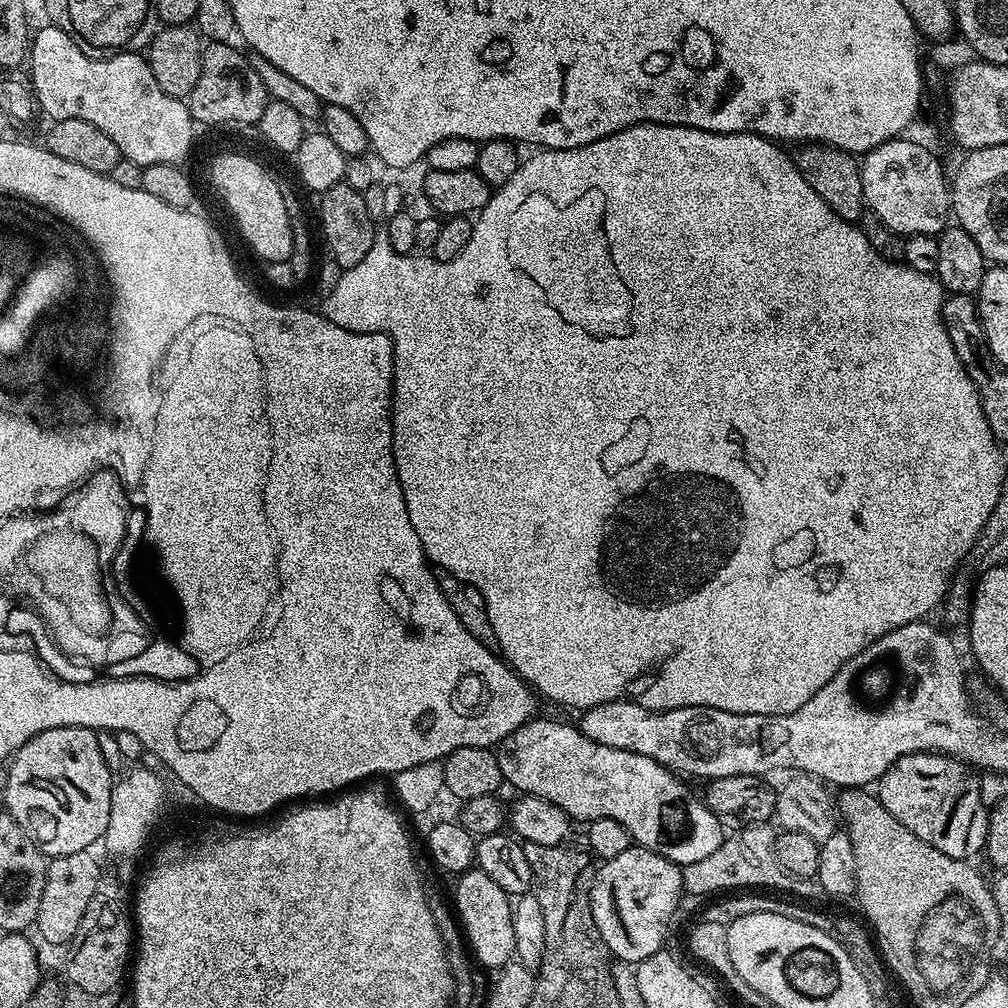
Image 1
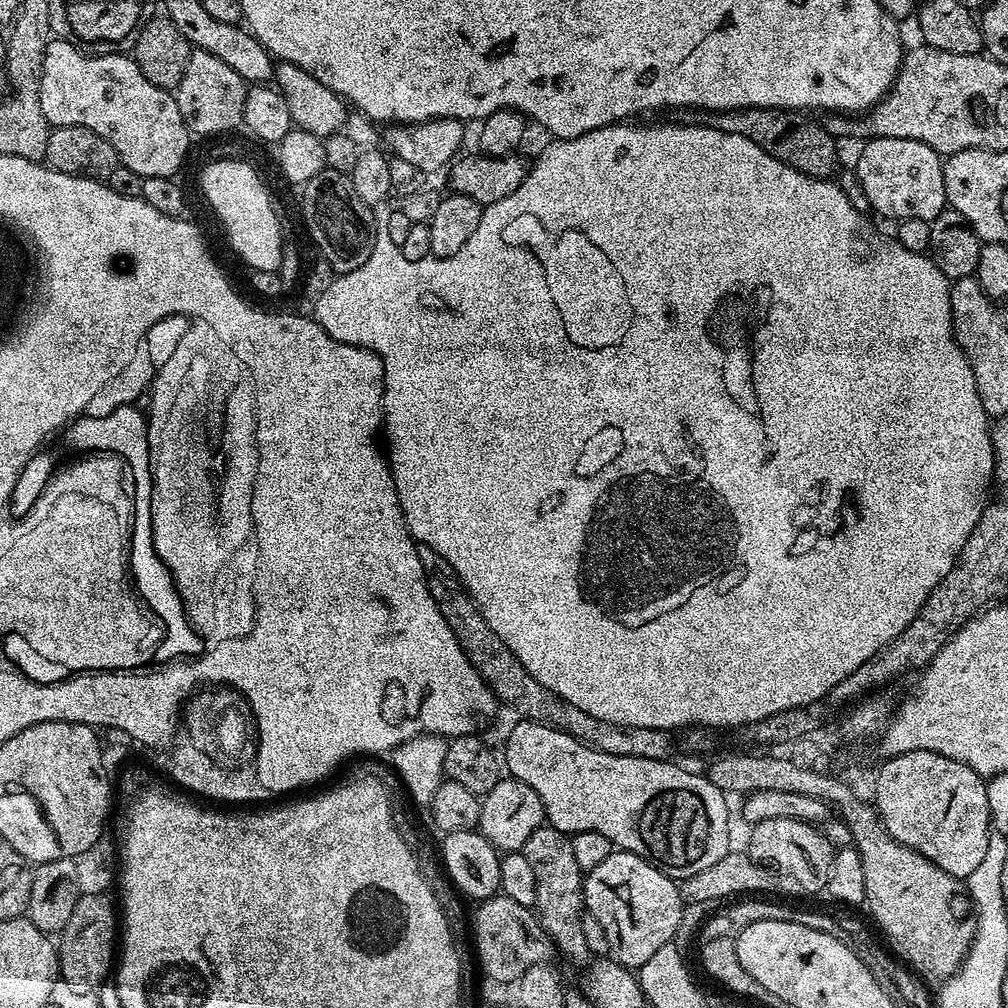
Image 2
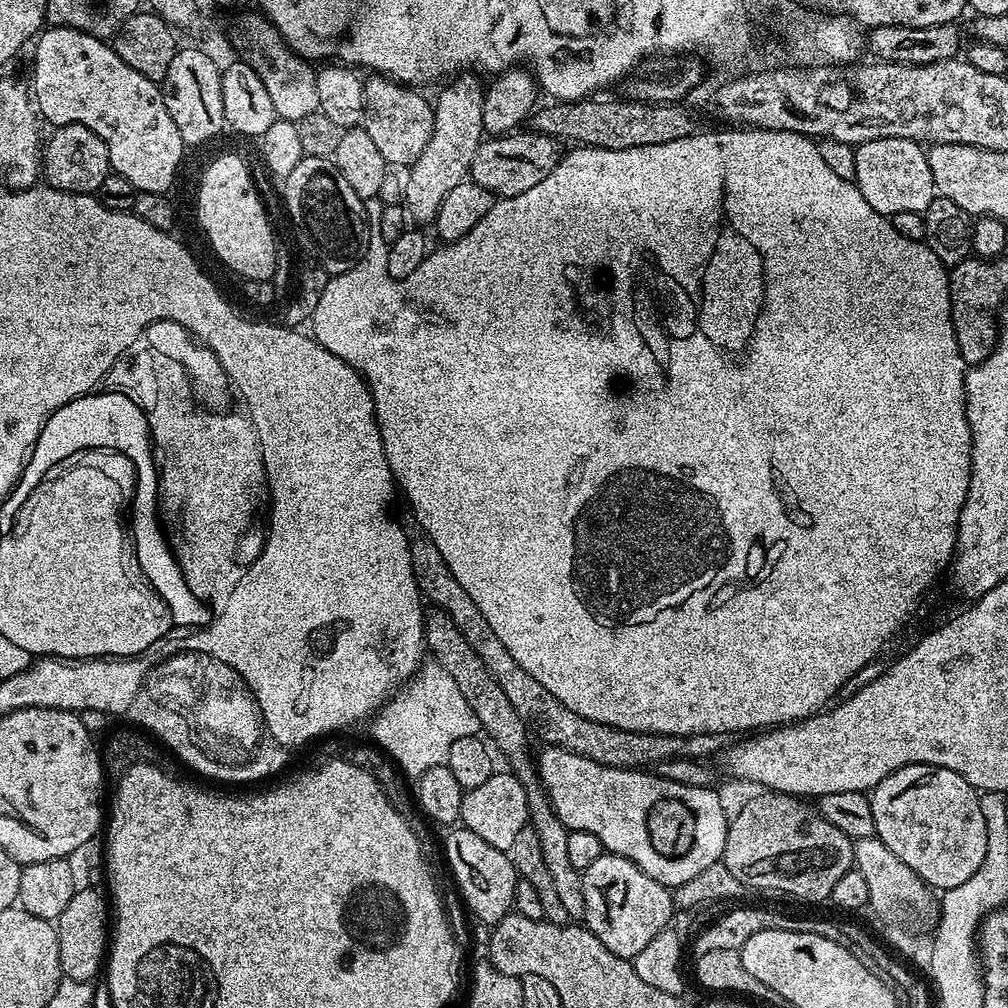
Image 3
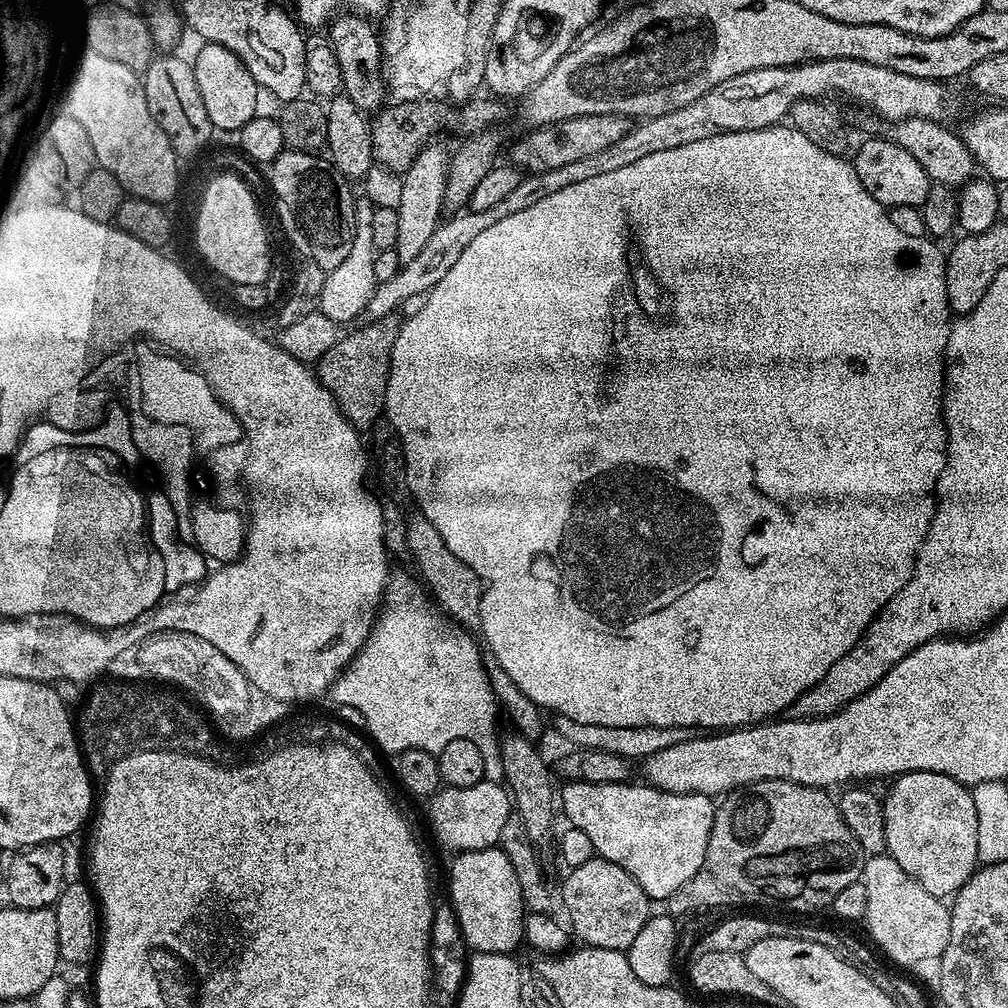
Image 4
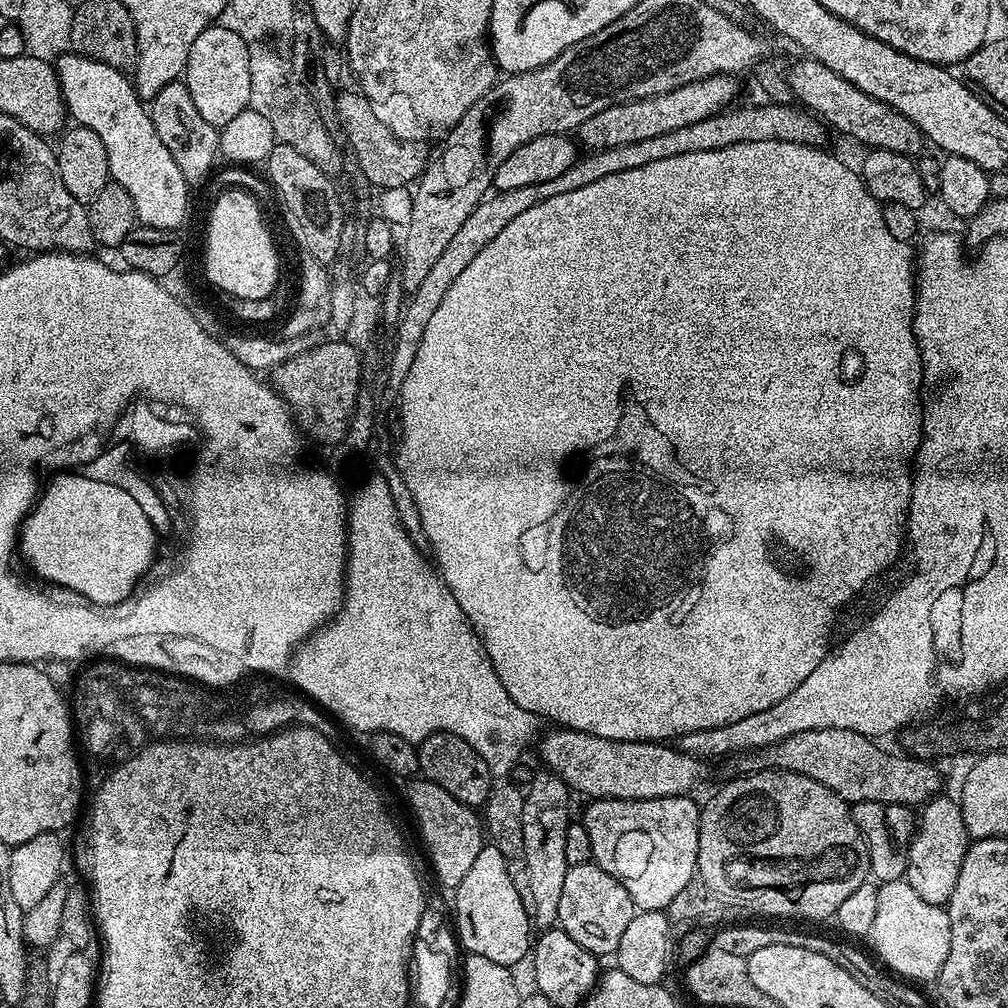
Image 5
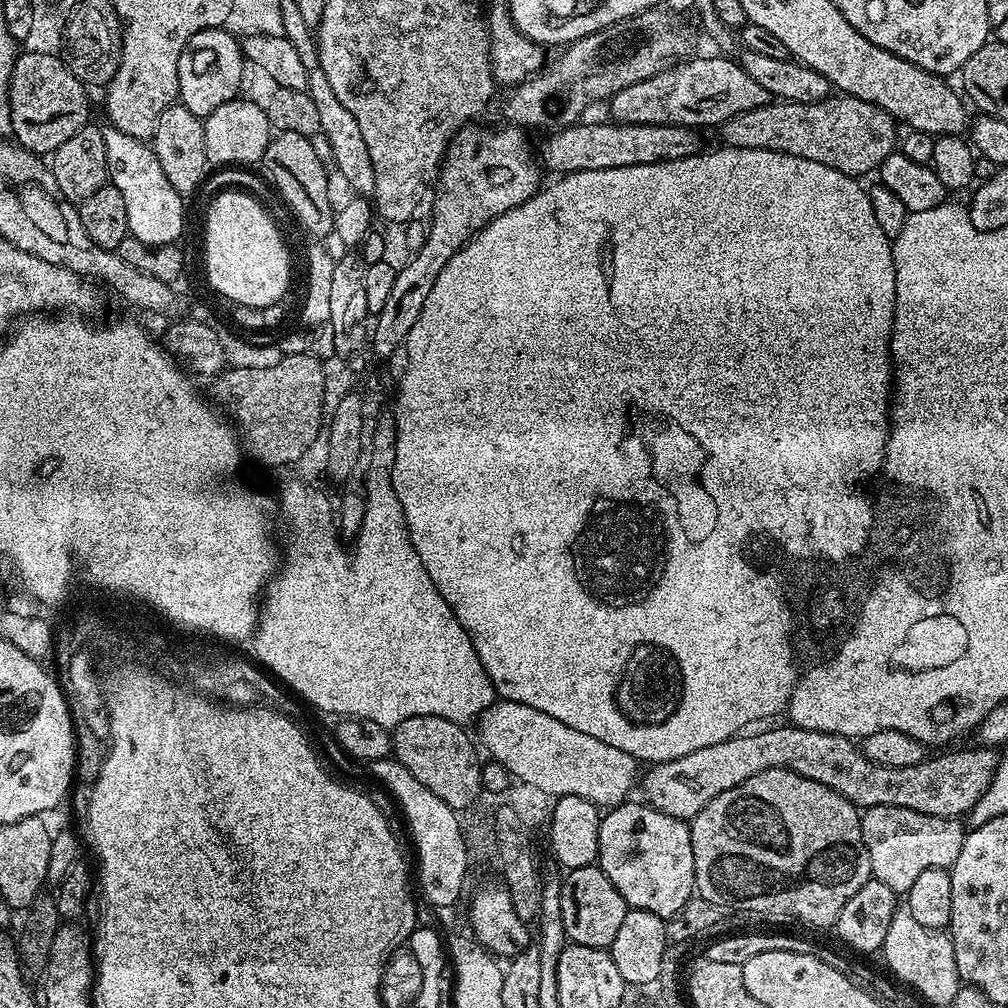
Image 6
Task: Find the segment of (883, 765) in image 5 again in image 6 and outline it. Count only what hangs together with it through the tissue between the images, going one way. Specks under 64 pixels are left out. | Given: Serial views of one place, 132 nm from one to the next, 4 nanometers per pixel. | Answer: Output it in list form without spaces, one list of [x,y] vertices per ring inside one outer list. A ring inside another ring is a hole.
[[[787,726],[788,728],[768,728],[765,732],[756,732],[753,736],[749,734],[737,734],[731,736],[726,742],[718,742],[714,746],[706,746],[706,750],[694,750],[694,754],[686,754],[686,758],[678,758],[674,762],[666,762],[665,764],[654,764],[647,769],[648,773],[643,773],[642,779],[638,784],[638,792],[641,792],[643,799],[646,801],[649,808],[656,808],[662,814],[670,814],[670,818],[678,818],[685,822],[691,821],[693,816],[697,816],[702,810],[702,806],[706,806],[706,802],[710,802],[718,794],[722,794],[726,790],[734,790],[734,786],[738,786],[742,782],[746,782],[746,778],[754,778],[754,774],[762,774],[762,770],[774,770],[775,768],[785,768],[786,770],[794,770],[798,774],[802,774],[806,778],[814,778],[814,782],[822,782],[822,786],[830,786],[830,790],[838,790],[838,794],[842,794],[842,798],[846,798],[852,804],[856,805],[857,809],[863,810],[873,808],[874,806],[902,806],[906,810],[918,810],[918,814],[930,814],[931,816],[950,816],[953,818],[963,817],[971,812],[974,802],[978,802],[978,798],[982,798],[982,794],[986,794],[986,786],[990,786],[990,778],[994,778],[994,770],[998,766],[1001,758],[1001,753],[994,748],[986,748],[983,746],[975,746],[976,748],[968,748],[965,752],[948,752],[952,750],[944,750],[941,756],[926,758],[918,766],[906,766],[905,768],[891,768],[890,766],[878,766],[878,762],[870,762],[870,758],[866,758],[859,747],[849,737],[839,736],[839,734],[826,734],[818,730],[806,730],[805,728],[797,728],[795,726]]]

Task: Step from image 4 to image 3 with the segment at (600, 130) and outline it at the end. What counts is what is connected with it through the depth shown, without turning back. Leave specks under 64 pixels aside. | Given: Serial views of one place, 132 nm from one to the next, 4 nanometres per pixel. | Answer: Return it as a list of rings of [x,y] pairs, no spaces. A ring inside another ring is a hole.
[[[517,130],[506,136],[493,136],[477,146],[470,179],[490,190],[496,198],[526,194],[526,190],[538,186],[538,182],[542,182],[542,178],[546,178],[546,174],[558,166],[561,155],[561,141],[554,136],[544,136],[541,132]]]

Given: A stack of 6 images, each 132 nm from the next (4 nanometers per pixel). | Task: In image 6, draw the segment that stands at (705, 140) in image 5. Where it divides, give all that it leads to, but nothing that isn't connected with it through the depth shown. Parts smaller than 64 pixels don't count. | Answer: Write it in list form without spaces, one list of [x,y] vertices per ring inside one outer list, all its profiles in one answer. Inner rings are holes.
[[[836,94],[816,103],[772,100],[756,110],[744,111],[720,126],[721,140],[729,148],[772,149],[819,162],[847,176],[863,177],[879,169],[898,144],[896,121],[873,103]]]

